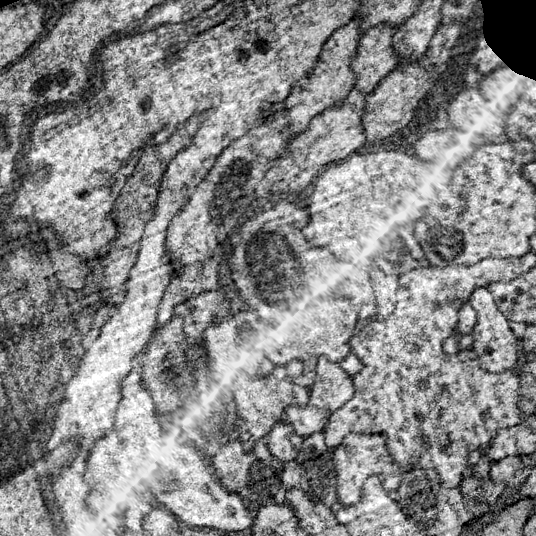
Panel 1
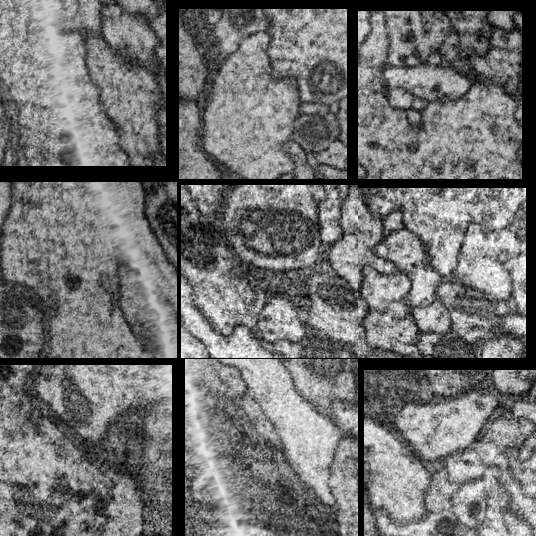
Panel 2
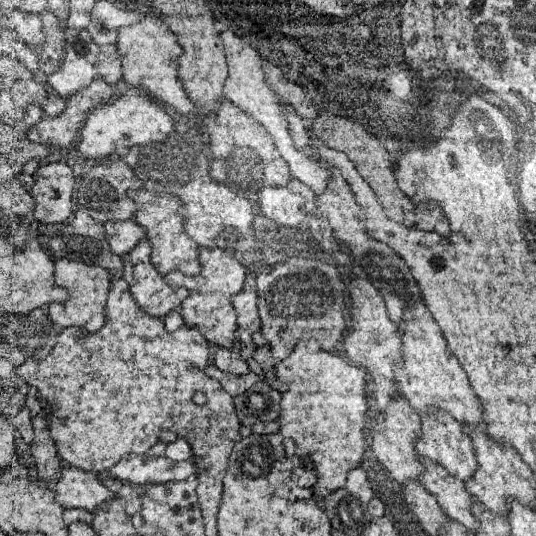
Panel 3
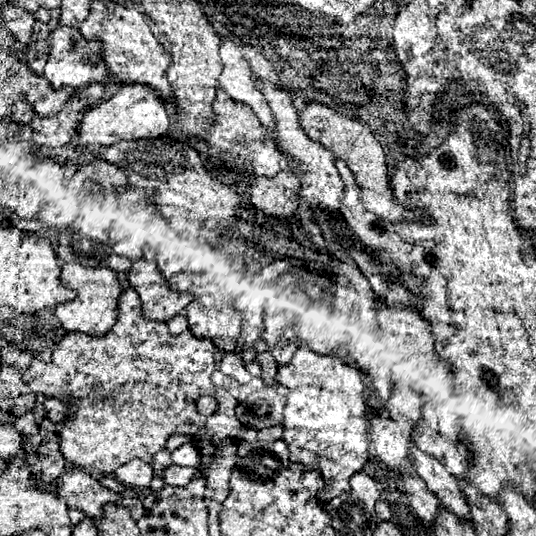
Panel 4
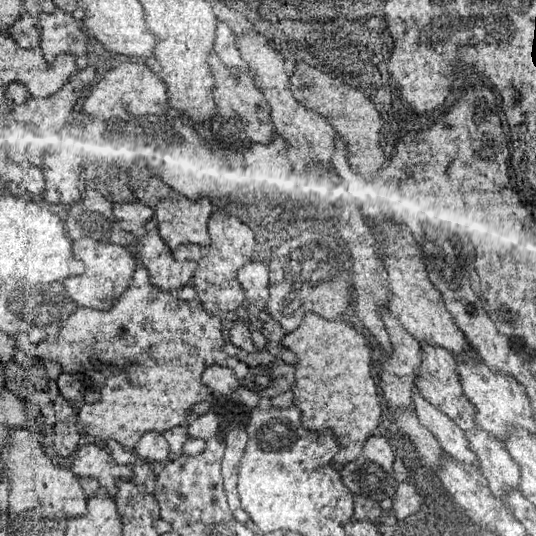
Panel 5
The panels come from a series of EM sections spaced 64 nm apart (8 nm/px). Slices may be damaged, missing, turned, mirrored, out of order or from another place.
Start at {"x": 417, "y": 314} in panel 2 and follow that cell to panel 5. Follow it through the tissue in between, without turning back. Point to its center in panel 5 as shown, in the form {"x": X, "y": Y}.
{"x": 132, "y": 216}

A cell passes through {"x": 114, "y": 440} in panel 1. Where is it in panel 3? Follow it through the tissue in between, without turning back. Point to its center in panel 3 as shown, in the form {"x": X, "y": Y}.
{"x": 149, "y": 52}

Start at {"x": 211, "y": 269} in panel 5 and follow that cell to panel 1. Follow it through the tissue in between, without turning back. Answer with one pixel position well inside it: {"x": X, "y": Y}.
{"x": 326, "y": 332}

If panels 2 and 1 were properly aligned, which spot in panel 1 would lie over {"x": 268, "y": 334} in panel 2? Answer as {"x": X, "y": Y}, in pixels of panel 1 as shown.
{"x": 178, "y": 310}

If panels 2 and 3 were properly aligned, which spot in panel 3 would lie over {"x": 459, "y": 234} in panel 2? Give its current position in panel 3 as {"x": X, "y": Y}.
{"x": 108, "y": 317}

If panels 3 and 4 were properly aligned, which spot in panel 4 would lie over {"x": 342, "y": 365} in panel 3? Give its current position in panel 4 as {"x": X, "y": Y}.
{"x": 349, "y": 368}

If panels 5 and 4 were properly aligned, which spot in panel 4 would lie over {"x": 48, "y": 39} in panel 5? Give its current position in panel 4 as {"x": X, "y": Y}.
{"x": 55, "y": 60}

